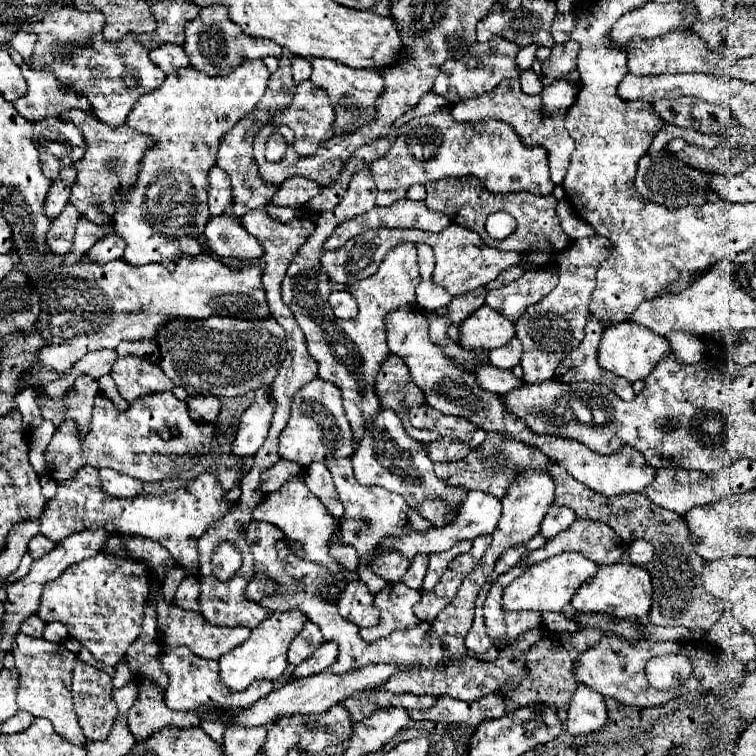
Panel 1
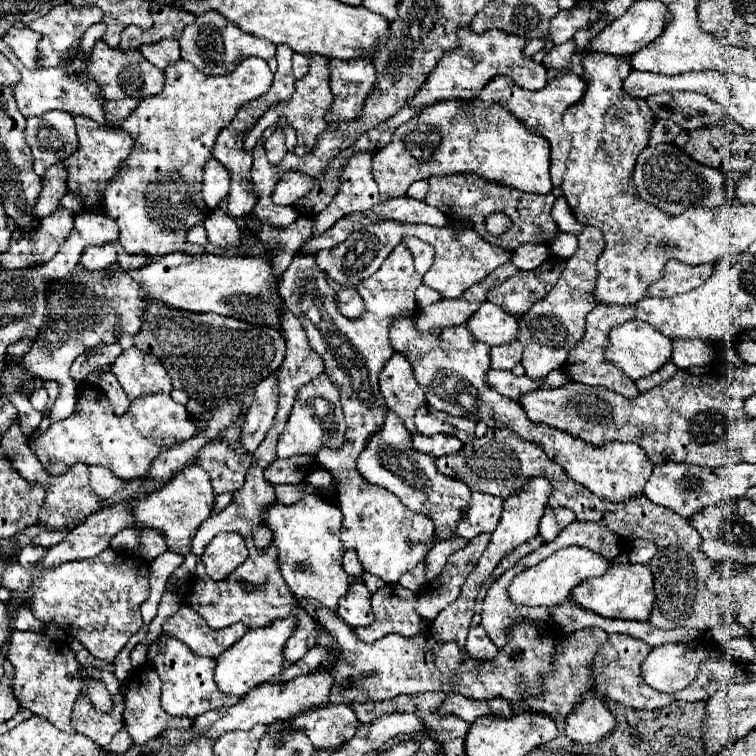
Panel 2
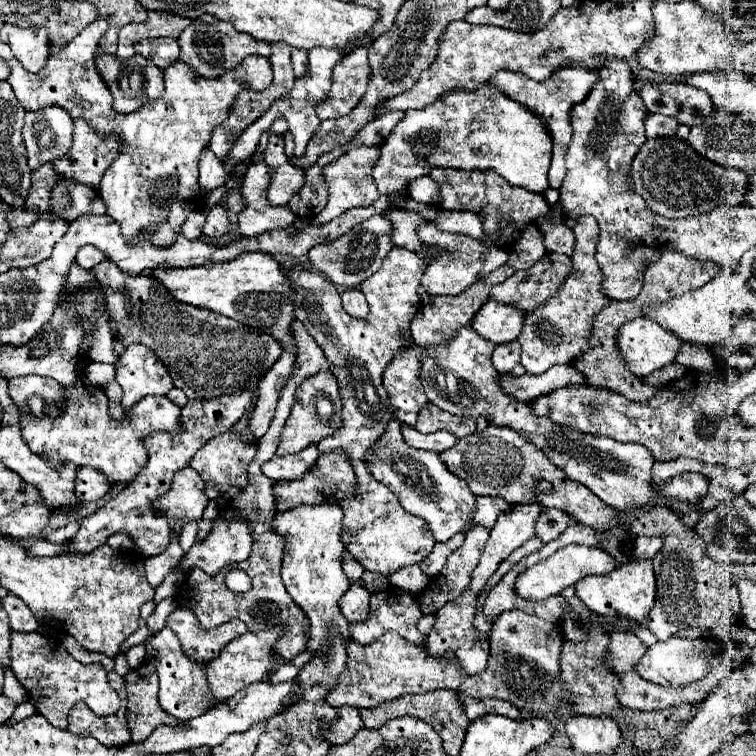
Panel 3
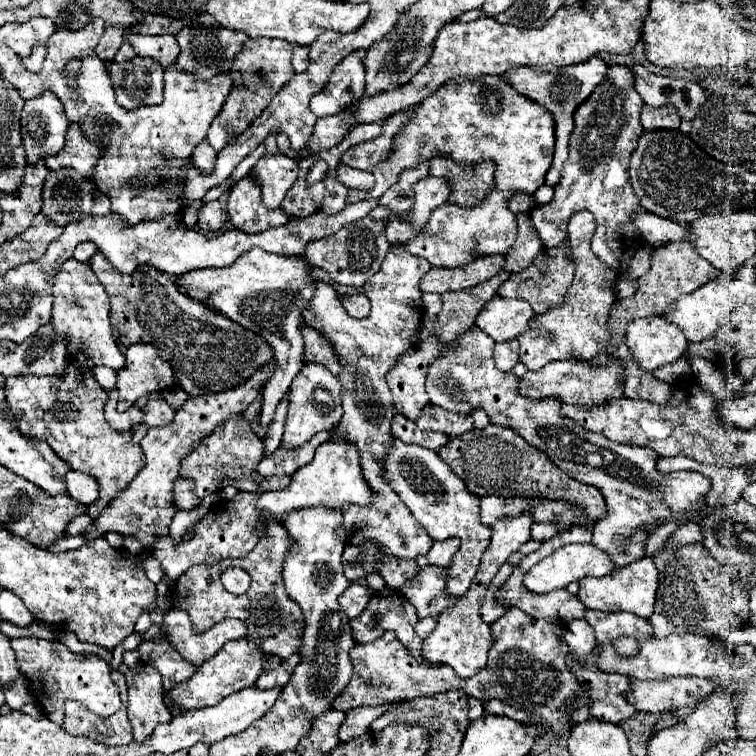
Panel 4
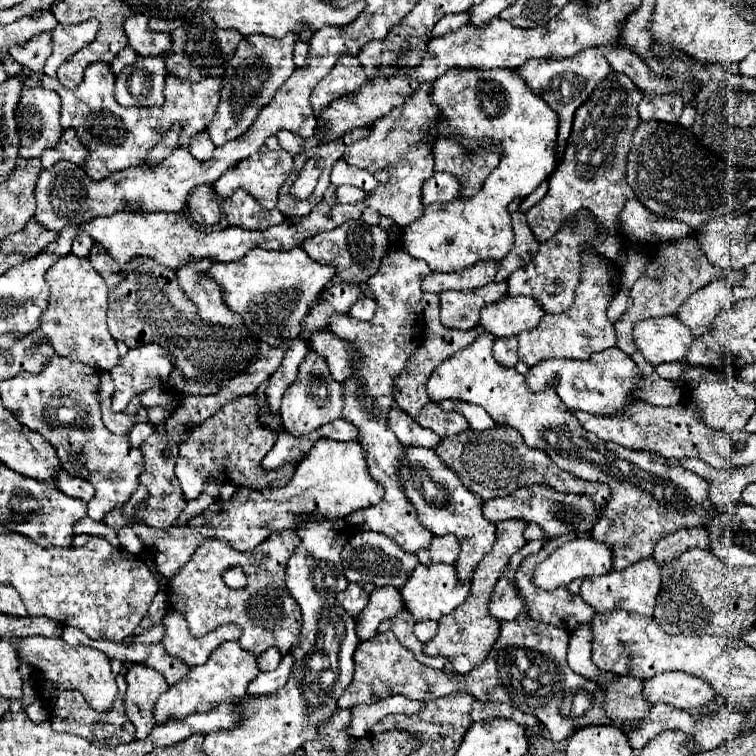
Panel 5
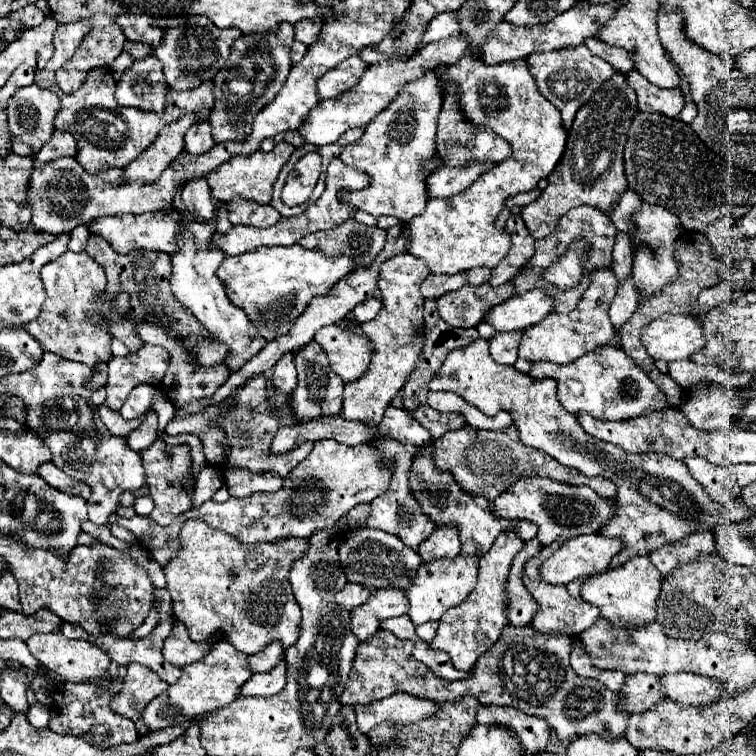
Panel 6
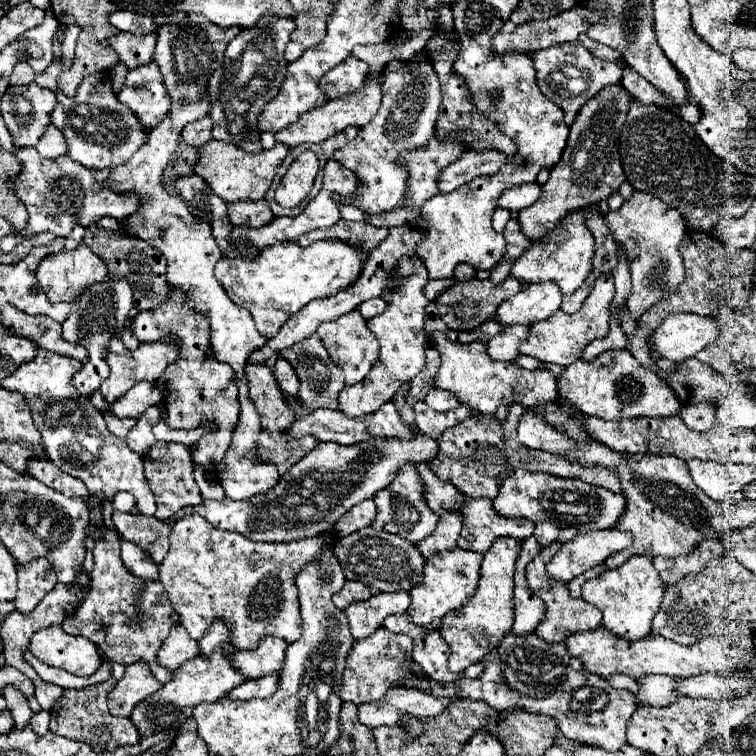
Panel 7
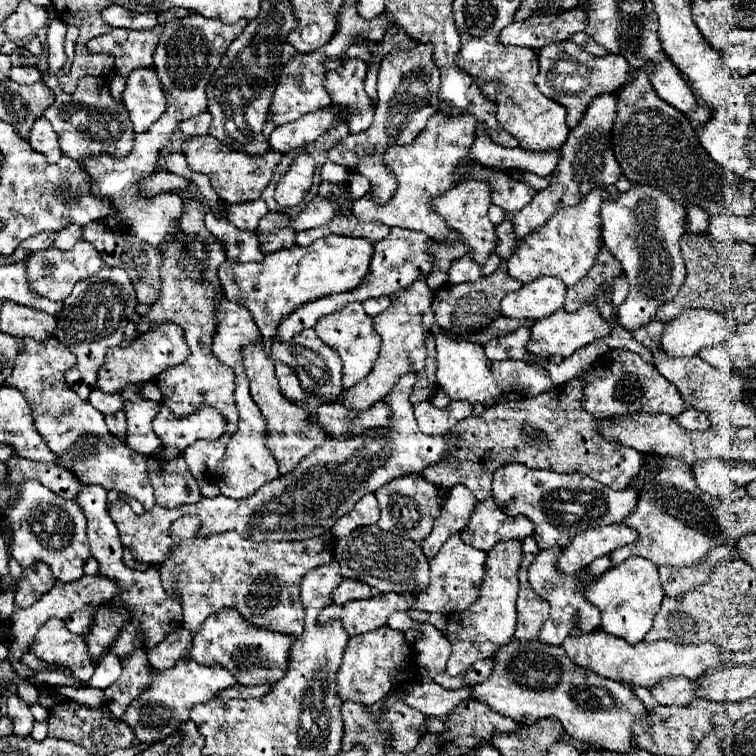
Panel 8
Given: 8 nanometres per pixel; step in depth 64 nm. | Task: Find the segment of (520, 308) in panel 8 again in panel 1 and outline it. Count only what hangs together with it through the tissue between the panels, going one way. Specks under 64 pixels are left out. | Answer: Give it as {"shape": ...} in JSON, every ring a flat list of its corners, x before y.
{"shape":[[490,306,478,308,464,324,460,324,458,344,464,350,494,350,514,336,514,324]]}

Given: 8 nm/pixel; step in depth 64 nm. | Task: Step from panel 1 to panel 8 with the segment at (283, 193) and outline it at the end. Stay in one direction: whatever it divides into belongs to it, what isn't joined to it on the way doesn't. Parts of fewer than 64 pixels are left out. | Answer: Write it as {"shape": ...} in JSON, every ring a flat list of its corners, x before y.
{"shape":[[198,136,184,142,184,156,194,172,208,176,212,188,226,204,238,204,238,202,260,198,264,188,270,184,276,164,282,158,280,152,272,152,272,150,268,150,264,156,248,156,244,152,236,152,234,148,228,148,228,144,220,144,220,140,212,136]]}

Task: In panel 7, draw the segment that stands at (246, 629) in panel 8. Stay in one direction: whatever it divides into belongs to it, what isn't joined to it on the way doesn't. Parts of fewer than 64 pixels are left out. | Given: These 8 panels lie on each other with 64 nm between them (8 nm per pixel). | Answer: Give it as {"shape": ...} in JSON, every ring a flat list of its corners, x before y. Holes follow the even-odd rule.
{"shape":[[216,620,208,632,204,634,204,638,198,642,200,644,200,656,208,658,218,646,222,644,230,644,230,628,226,624,222,624,222,620],[262,638,260,648,246,650,246,652,236,652,232,656,232,664,244,674,246,680,256,680,260,676,266,676,270,672,280,672,284,664,284,652,288,644,280,638]]}

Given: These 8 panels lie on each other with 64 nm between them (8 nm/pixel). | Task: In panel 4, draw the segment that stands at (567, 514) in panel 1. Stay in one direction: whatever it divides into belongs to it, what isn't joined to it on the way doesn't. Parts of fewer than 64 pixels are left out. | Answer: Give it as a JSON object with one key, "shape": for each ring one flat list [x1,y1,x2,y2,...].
{"shape":[[534,522,532,524,532,540,540,540,546,542,550,538,554,538,560,532,560,524,550,524,550,522]]}

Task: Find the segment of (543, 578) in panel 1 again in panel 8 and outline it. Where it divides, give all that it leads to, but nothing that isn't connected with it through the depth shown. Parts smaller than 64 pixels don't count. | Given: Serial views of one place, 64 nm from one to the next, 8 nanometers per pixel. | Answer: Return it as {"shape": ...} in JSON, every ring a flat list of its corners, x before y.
{"shape":[[624,524,598,526,580,532,580,536,576,536,572,544,568,544,568,548,562,550,556,562,556,570,564,574,576,574,586,566,590,566,590,562,594,562,596,558,606,556,612,550,634,542,636,538,638,538,636,530,626,528]]}

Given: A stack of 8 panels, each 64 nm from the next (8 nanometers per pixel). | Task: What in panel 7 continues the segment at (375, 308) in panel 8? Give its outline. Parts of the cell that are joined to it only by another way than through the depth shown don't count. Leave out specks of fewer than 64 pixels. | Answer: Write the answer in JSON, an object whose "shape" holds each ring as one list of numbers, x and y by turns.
{"shape":[[372,298,372,300,366,300,358,306,358,312,364,316,364,320,370,320,374,316,378,316,380,312,384,312,386,308,386,302,382,298]]}

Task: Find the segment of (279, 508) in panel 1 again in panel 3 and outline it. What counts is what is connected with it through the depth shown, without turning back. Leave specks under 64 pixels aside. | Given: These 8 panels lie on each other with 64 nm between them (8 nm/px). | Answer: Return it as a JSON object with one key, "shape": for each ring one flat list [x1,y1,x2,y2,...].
{"shape":[[302,504,300,508,290,508,288,512,276,512,272,520,272,530,276,530,284,538,282,580,288,594,310,618,308,650,314,652,314,658,302,668,296,678,304,688,306,702,324,700,332,686,338,684,340,672,346,668,348,620,338,608,338,600,350,588,350,580,342,570,342,518,344,514,338,504]]}

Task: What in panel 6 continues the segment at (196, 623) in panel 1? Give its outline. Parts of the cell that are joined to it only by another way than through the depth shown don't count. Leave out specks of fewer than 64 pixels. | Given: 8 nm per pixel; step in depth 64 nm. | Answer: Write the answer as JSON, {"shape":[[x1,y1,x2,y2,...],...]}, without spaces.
{"shape":[[174,620,172,632,164,640,162,654,164,654,164,658,170,664,186,666,186,664,200,662,210,652,214,642,216,642,214,638,208,638,208,640,202,640,202,642,194,642,188,636,188,630,184,628,184,624,180,624,180,620]]}

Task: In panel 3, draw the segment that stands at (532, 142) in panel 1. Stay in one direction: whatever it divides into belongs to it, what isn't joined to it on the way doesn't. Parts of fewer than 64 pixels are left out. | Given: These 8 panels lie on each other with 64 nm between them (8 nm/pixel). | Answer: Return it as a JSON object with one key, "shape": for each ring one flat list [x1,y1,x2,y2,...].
{"shape":[[564,68,554,72,548,80,544,82,534,82,526,76,514,74,514,72,498,72,492,80,490,86,504,92,506,96,510,96,512,100,516,100,518,104,522,104,524,108,530,108,536,116,540,116,546,124,548,134,552,136,554,148,552,148,552,166,548,172,548,180,550,180,550,188,560,188,566,168,564,168,564,158,566,158,566,150,568,144,572,140,572,128,568,122,568,112,574,104,580,104,580,100,584,100,590,92,590,88,596,82,596,70,594,68]]}

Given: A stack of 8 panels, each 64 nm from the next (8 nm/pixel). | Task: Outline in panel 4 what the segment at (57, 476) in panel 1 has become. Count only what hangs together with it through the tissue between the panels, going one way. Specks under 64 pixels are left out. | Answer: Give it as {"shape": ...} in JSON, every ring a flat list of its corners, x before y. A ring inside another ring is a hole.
{"shape":[[70,364,66,376,14,376,6,380,6,402,18,422,22,436,46,442,72,470,86,472,100,482,100,498,88,512,98,516,144,468,144,452,132,444,132,430,116,432,104,418,108,392,92,378,90,368],[162,396,148,398,148,402,144,406,146,406,146,426,148,428,166,426,166,424,170,424,174,420,176,408,172,408]]}

